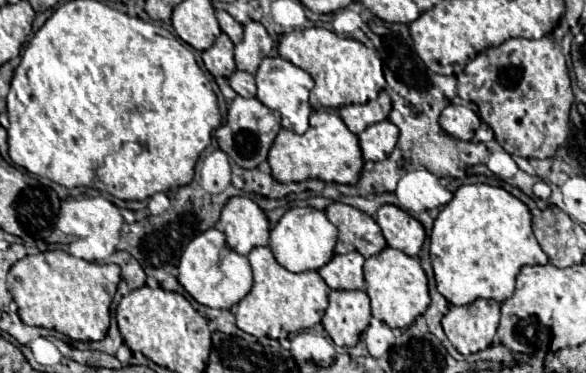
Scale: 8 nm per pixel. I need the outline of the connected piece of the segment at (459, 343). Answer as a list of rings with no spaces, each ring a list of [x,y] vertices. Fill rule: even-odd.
[[[476,300],[466,306],[452,306],[442,318],[444,332],[452,346],[468,356],[486,350],[498,328],[500,302],[496,300]]]

